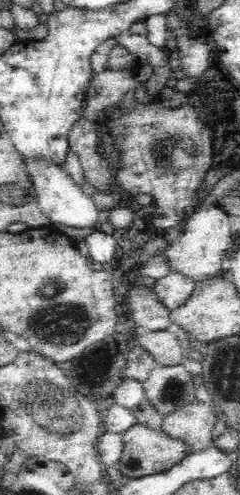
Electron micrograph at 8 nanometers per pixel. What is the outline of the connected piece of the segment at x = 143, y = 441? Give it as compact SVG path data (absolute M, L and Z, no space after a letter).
M137 423L124 431L121 439L123 440L123 451L115 467L127 479L140 478L168 470L172 465L184 459L185 449L187 449L179 439L171 439L160 430L149 429Z

